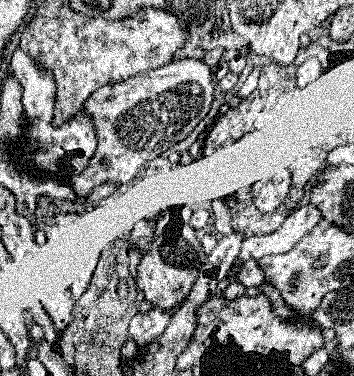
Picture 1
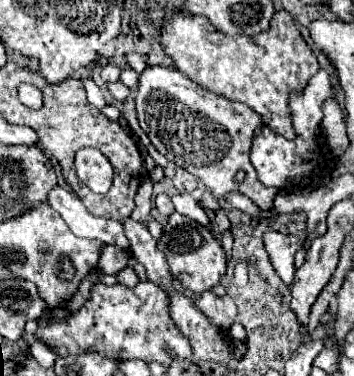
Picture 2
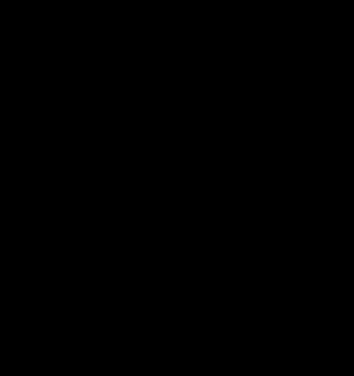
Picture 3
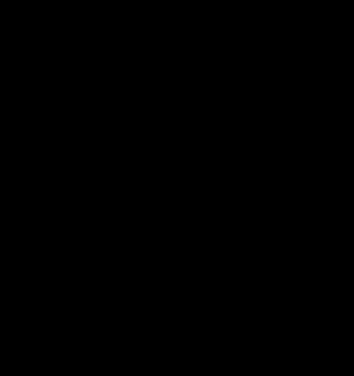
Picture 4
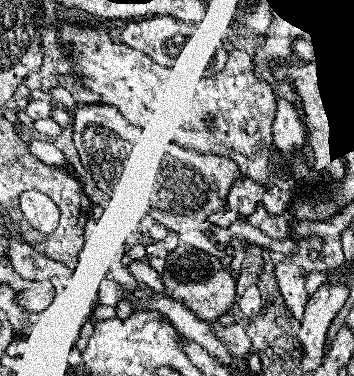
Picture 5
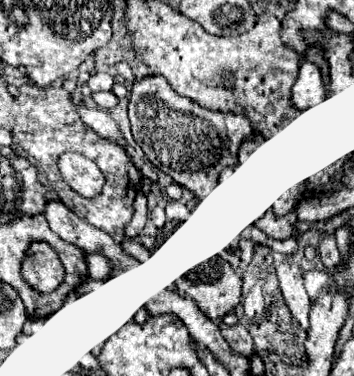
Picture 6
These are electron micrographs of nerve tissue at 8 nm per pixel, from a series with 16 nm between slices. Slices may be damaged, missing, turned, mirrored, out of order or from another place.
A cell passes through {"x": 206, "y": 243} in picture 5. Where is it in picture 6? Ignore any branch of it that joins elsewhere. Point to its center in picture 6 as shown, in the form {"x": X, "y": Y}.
{"x": 177, "y": 210}

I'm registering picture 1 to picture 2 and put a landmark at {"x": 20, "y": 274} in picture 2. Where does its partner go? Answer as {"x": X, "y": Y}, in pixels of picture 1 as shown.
{"x": 341, "y": 286}

